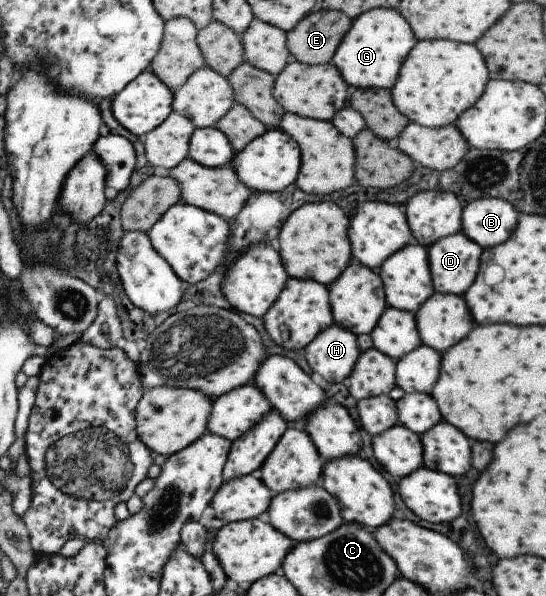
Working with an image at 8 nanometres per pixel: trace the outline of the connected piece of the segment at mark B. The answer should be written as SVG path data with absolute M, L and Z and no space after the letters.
M480 198L464 204L461 233L482 250L496 247L512 235L519 212L502 199Z

